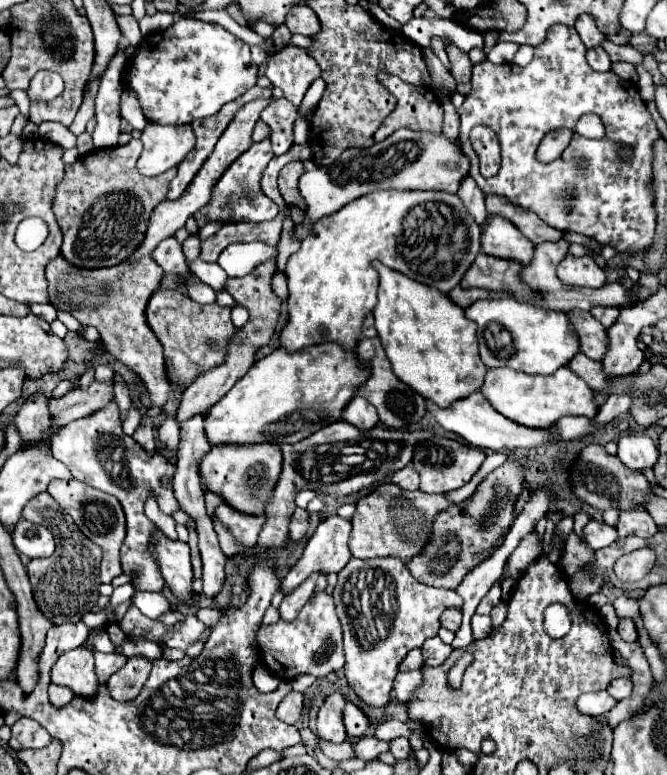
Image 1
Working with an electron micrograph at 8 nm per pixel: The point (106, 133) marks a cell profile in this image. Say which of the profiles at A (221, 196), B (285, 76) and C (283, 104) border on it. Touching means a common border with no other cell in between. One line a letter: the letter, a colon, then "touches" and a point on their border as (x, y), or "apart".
A: apart
B: apart
C: apart

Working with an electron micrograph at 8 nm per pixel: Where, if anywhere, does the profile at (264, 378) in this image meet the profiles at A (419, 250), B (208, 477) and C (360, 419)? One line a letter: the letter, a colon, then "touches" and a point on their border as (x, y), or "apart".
A: touches (317, 344)
B: touches (247, 445)
C: touches (345, 406)

